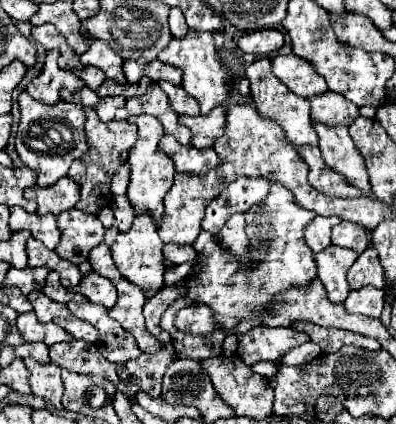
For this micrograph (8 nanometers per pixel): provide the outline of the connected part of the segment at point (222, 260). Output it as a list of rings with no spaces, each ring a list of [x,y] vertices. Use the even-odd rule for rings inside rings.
[[[271,184],[265,200],[253,204],[247,212],[249,248],[245,256],[233,256],[229,252],[209,250],[209,232],[199,234],[193,246],[197,248],[197,254],[205,260],[193,268],[193,278],[189,278],[187,298],[175,300],[161,318],[161,328],[171,334],[177,356],[195,358],[195,360],[219,356],[225,340],[221,338],[221,332],[233,330],[245,318],[273,316],[271,304],[275,294],[287,288],[305,288],[313,282],[313,278],[317,276],[317,268],[315,268],[317,264],[313,264],[313,252],[303,238],[305,224],[313,220],[313,216],[317,214],[301,208],[299,204],[293,204],[293,196],[289,196],[287,188],[277,188],[277,184]],[[189,304],[207,304],[213,310],[213,320],[217,328],[201,336],[179,332],[175,328],[175,316],[181,308]]]

